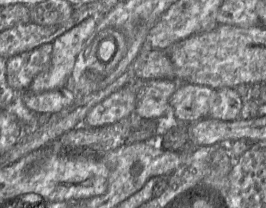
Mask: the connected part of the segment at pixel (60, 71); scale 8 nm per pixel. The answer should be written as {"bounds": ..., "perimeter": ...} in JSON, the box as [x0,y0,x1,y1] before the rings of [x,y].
{"bounds":[29,17,99,93],"perimeter":[[[89,17],[57,37],[51,43],[53,49],[50,67],[34,78],[29,91],[40,93],[66,86],[76,58],[83,49],[87,38],[95,30],[98,21],[99,17]]]}

